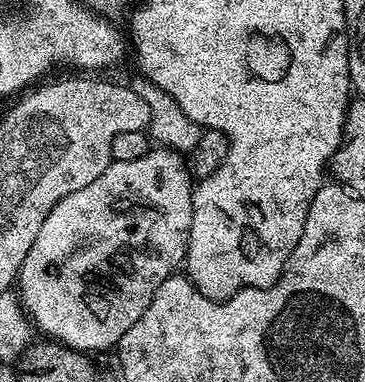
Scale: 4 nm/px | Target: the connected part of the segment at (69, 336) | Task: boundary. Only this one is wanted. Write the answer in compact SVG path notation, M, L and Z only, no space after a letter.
M155 147L141 159L112 161L103 174L97 179L93 179L93 183L89 183L89 187L81 187L81 191L73 191L73 195L65 195L65 199L61 199L57 203L57 207L53 207L53 211L49 211L45 223L41 223L41 231L37 231L37 239L33 243L33 247L29 247L29 255L25 255L25 263L19 268L17 291L21 296L21 304L28 318L33 322L34 328L38 332L40 329L44 338L88 355L96 355L95 353L101 352L102 349L114 350L118 346L121 335L125 335L125 331L129 331L129 327L133 327L133 323L137 323L137 319L141 319L141 315L145 311L145 307L149 307L157 287L161 287L161 283L165 283L165 279L172 277L178 270L175 269L178 265L180 268L184 264L189 243L189 231L193 223L192 192L193 173L188 162L174 149Z

